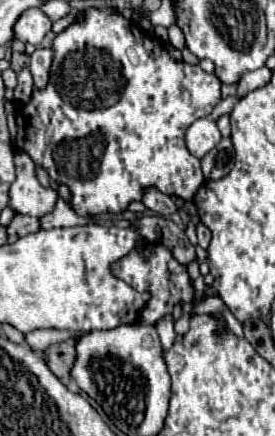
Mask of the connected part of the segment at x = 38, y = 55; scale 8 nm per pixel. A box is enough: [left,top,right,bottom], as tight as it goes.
[30,49,54,89]

